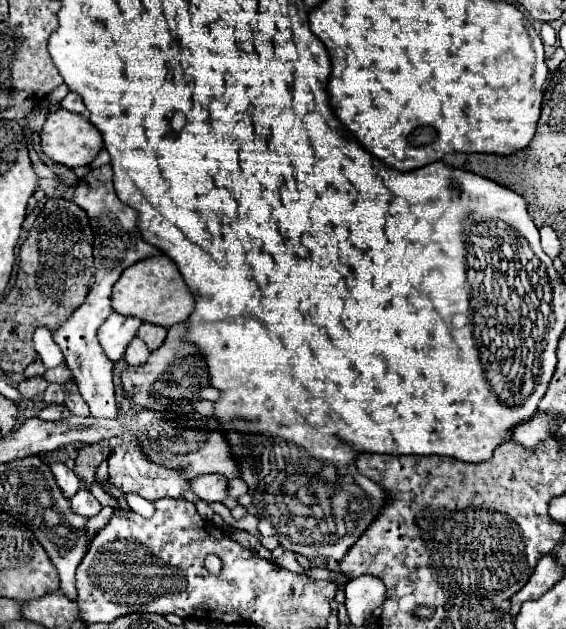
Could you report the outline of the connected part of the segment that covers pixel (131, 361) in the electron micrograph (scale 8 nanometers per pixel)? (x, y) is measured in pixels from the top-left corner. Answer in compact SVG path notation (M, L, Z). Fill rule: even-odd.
M135 338L125 350L125 360L129 366L141 366L149 360L149 354L151 350L145 346L145 342L141 342L141 338Z

